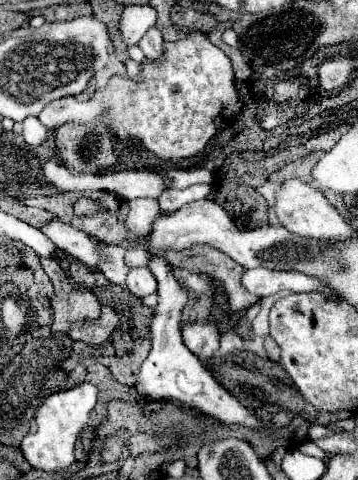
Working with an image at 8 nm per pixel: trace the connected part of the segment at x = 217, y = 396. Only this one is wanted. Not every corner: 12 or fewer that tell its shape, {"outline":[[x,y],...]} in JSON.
{"outline":[[151,254],[159,282],[143,398],[179,400],[221,424],[269,430],[221,388],[181,338],[187,292]]}

